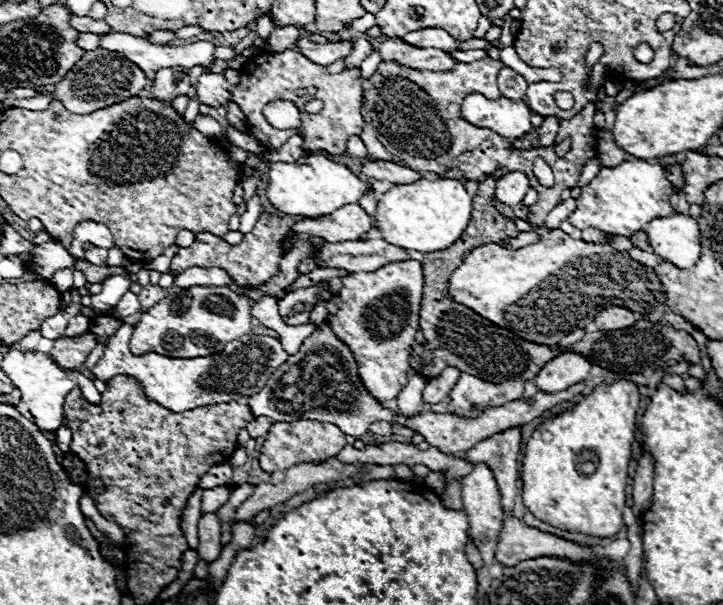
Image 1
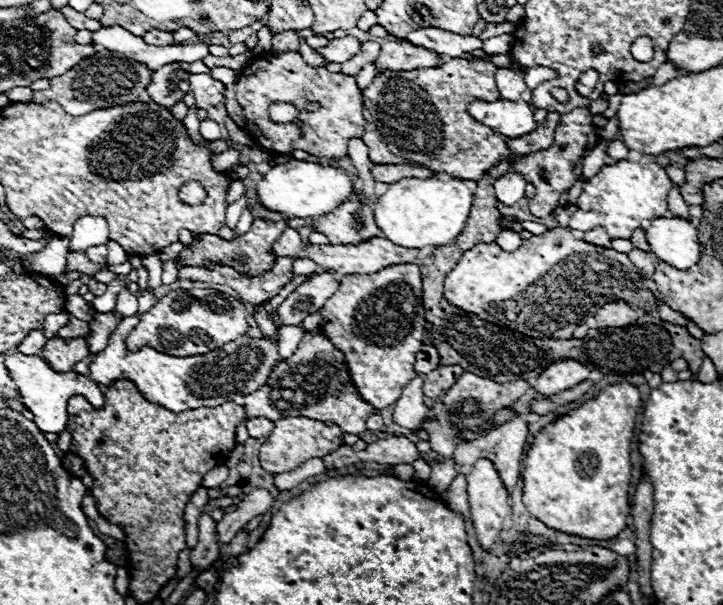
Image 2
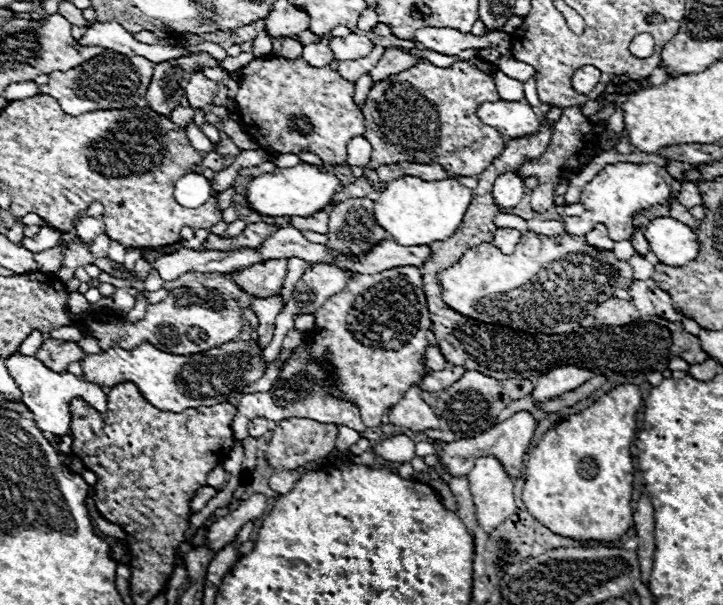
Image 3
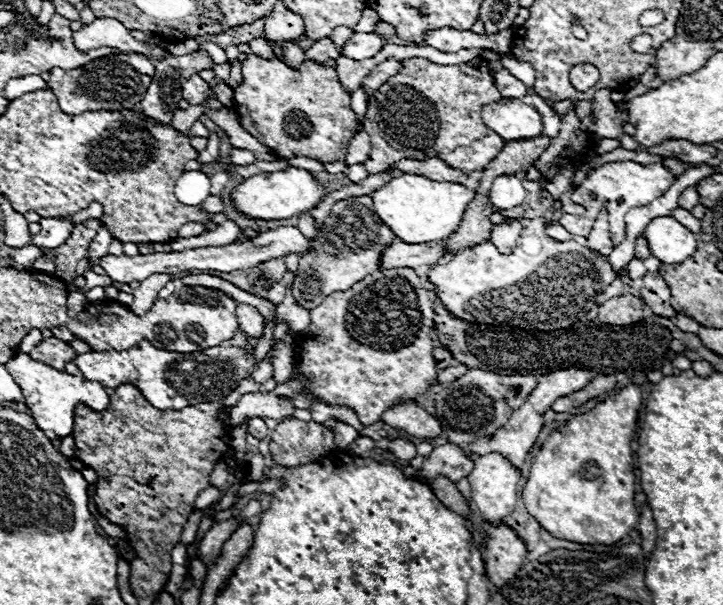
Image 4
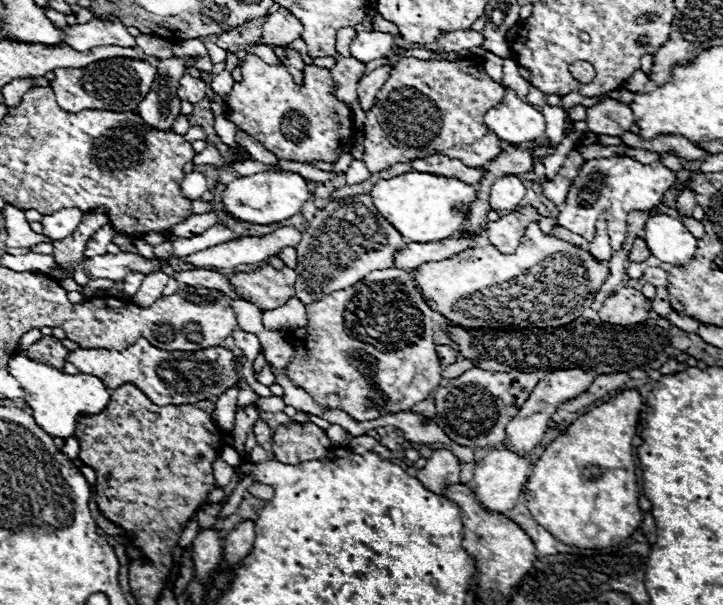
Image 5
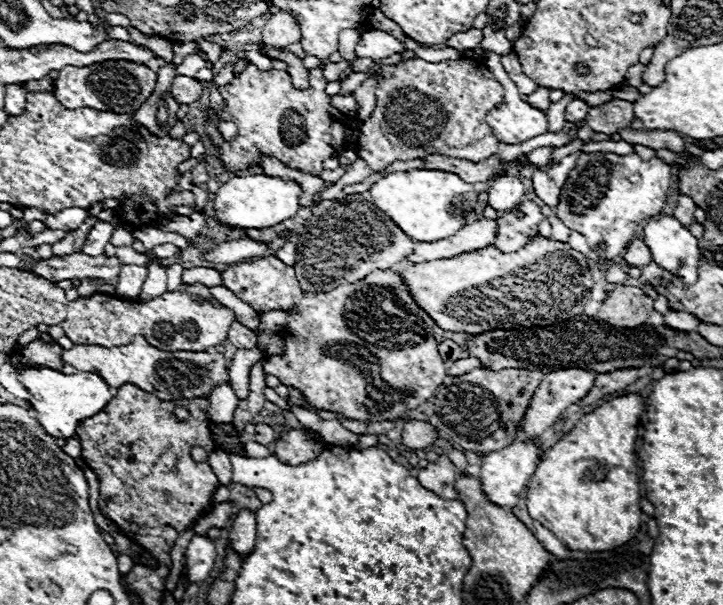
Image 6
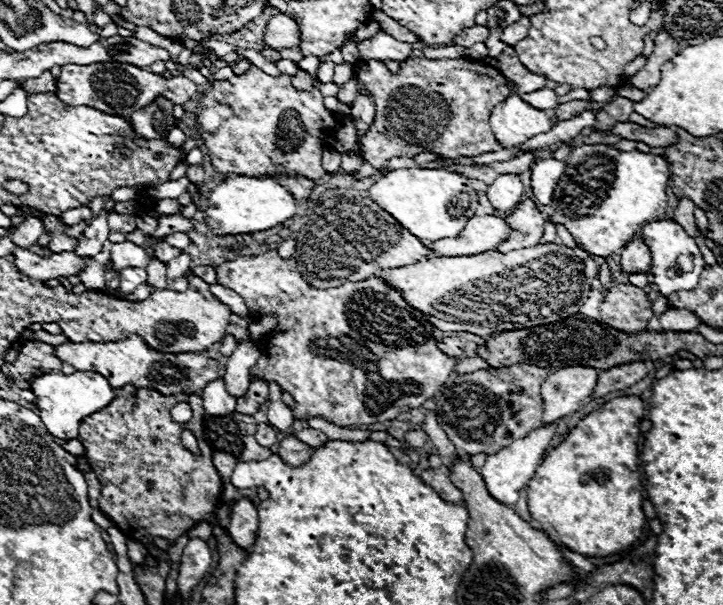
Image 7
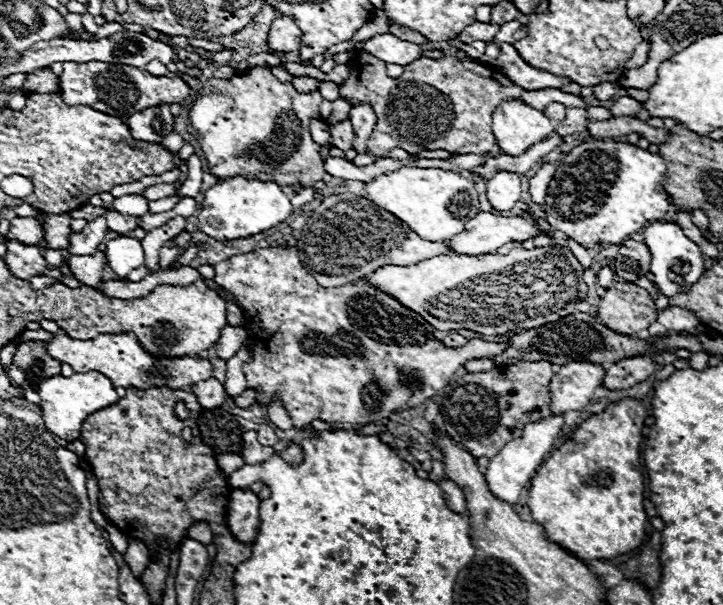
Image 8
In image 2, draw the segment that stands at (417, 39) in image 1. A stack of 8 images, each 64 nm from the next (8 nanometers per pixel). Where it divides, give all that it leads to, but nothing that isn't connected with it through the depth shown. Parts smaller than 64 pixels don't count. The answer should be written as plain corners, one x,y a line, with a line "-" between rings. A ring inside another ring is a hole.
418,28
410,32
406,38
410,44
418,44
420,48
430,48
440,56
458,58
462,52
472,52
482,48
482,40
476,36
462,36
454,32
446,32
442,28

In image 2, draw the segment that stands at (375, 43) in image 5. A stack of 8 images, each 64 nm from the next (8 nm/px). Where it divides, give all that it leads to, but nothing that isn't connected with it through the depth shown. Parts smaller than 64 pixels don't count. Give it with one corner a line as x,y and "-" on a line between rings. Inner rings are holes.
344,36
344,38
334,38
328,42
328,46
320,48
320,54
324,54
324,58
328,62
346,62
350,60
354,54
358,54
362,48
362,42
354,36

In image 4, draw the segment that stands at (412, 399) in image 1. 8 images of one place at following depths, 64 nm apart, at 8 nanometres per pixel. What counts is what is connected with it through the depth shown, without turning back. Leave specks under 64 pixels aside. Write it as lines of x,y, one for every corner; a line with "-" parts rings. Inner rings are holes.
416,402
398,404
398,406
390,408
388,414
384,414
380,420
388,426
394,426
394,428
400,428
400,430
408,432
410,436
414,436
418,440
446,438
440,424
438,424
438,420
434,416
430,416

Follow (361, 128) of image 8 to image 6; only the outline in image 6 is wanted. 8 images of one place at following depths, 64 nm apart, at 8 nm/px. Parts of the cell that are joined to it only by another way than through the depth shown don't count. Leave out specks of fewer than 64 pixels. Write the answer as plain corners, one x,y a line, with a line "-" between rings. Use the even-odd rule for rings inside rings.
368,78
364,80
356,92
354,92
354,98
356,98
356,114
358,114
358,120
364,122
372,116
374,108
376,108
376,100
374,100
374,88
376,88
376,80

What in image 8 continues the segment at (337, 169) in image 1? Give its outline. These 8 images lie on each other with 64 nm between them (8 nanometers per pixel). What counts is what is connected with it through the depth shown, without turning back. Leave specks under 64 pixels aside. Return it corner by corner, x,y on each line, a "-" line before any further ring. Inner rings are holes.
228,178
206,190
202,208
196,216
198,218
196,226
206,236
226,242
226,240
254,236
258,232
274,228
276,224
284,222
290,214
292,214
290,198
282,192
278,184
246,180
246,178

